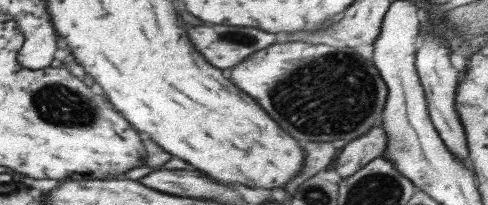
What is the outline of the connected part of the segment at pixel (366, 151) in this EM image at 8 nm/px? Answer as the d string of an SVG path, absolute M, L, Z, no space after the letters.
M379 122L369 132L359 136L357 140L349 141L342 148L335 162L335 172L342 179L361 170L365 164L381 156L381 152L385 149L385 141L387 141L387 136Z

